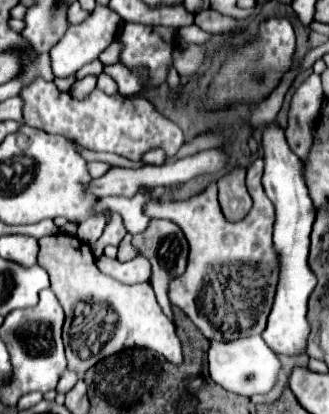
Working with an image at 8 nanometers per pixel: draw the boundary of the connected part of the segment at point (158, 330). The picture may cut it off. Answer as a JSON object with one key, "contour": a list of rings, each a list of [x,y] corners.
{"contour":[[[66,233],[42,237],[38,243],[38,263],[48,271],[52,291],[66,311],[64,347],[68,367],[74,373],[84,375],[104,357],[134,347],[152,349],[168,363],[182,365],[182,345],[176,337],[174,323],[162,313],[150,283],[126,285],[104,275],[96,267],[90,247]]]}

